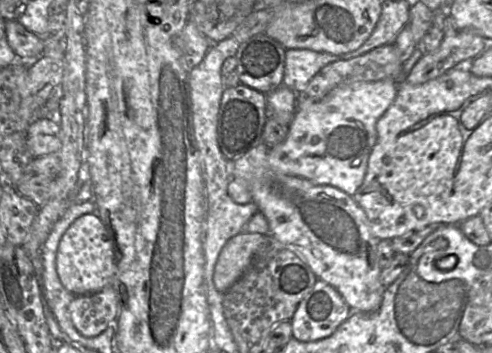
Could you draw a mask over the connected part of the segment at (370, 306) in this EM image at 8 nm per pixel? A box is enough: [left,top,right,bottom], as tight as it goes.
[232,142,387,313]

